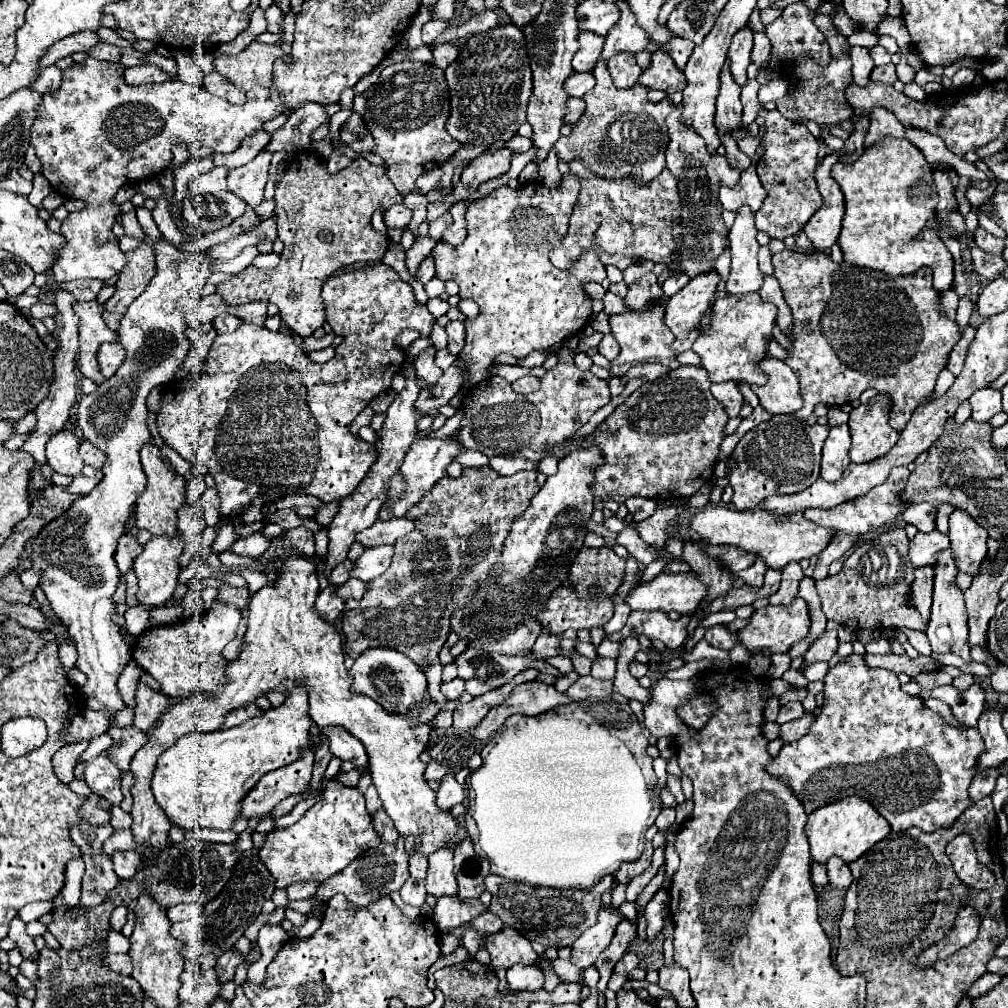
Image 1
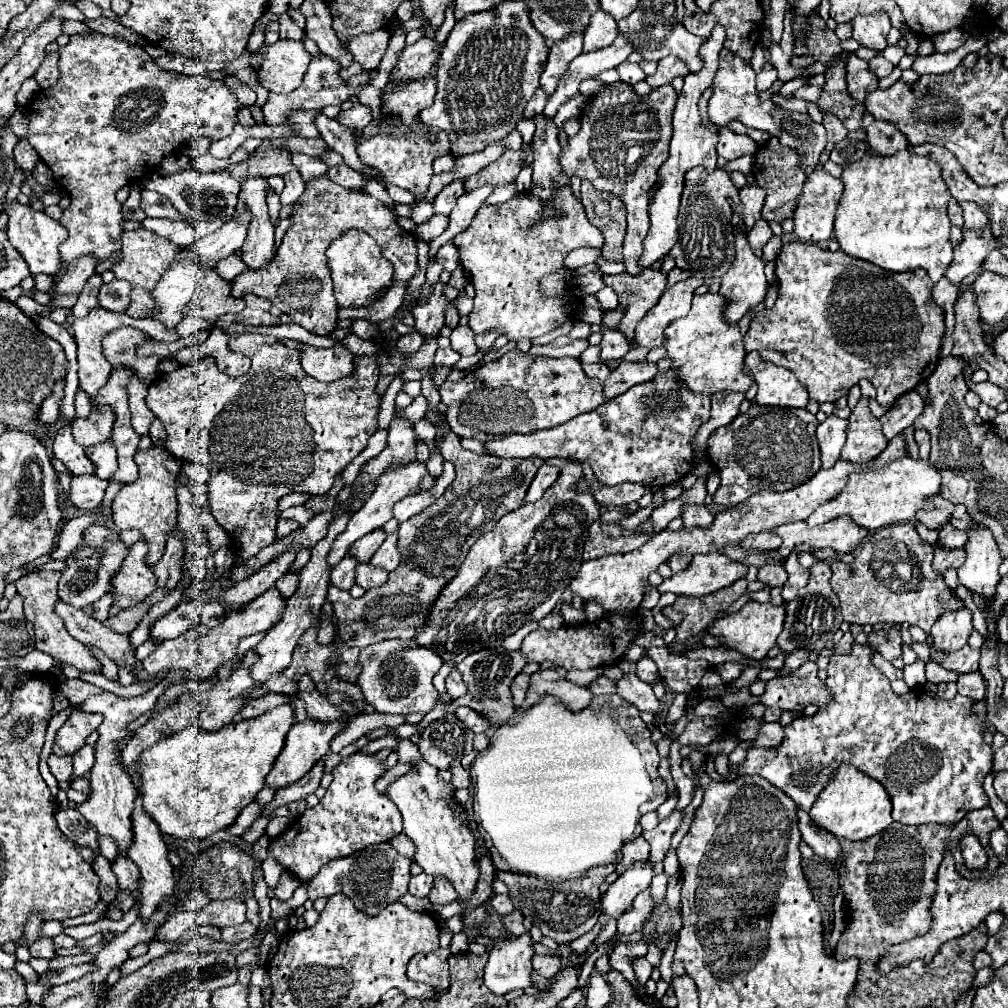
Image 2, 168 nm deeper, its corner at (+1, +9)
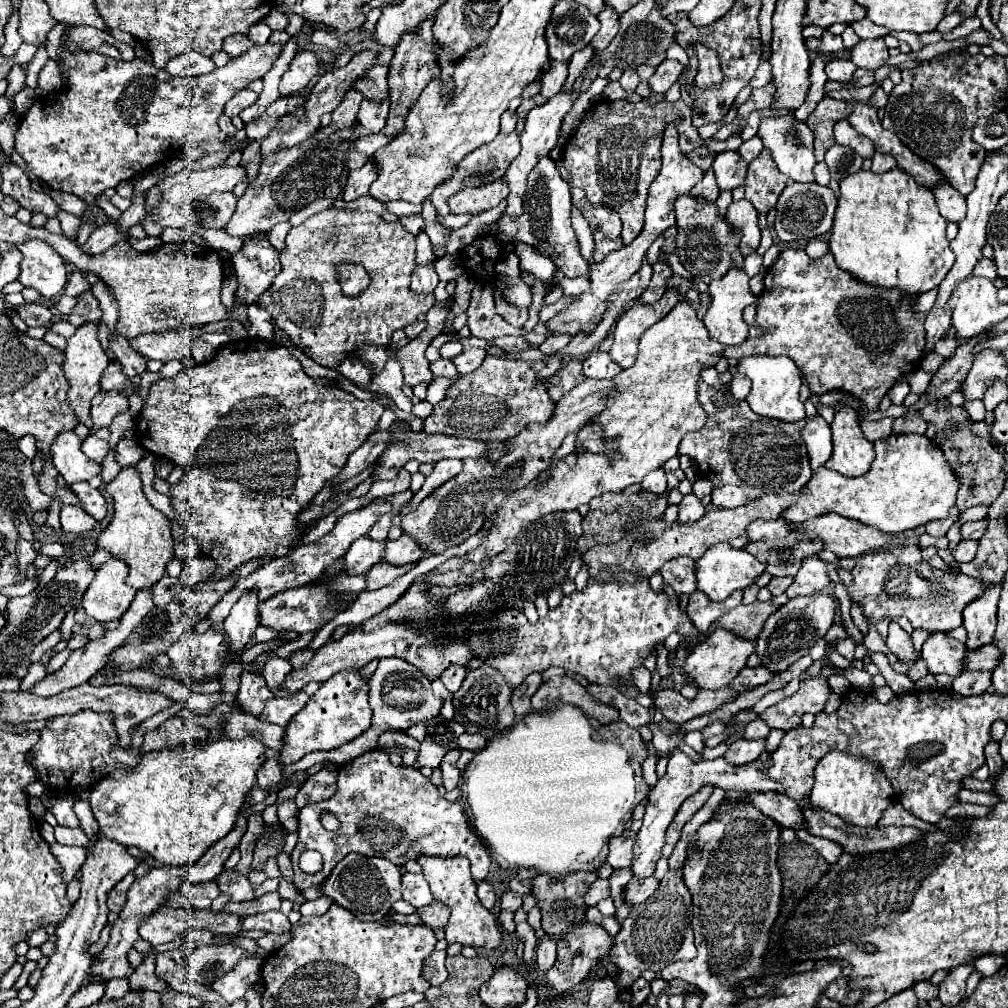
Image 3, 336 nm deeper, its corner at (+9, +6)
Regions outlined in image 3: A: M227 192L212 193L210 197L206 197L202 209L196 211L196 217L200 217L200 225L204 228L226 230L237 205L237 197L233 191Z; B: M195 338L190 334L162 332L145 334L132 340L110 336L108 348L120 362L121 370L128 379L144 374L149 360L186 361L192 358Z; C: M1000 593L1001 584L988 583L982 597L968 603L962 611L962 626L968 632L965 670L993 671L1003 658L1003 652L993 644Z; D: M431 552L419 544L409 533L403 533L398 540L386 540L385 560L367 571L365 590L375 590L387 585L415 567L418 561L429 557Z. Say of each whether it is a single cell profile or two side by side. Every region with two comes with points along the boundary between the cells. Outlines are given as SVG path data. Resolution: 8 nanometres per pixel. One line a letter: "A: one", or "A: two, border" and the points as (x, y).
A: one
B: two, border (129, 340), (128, 342), (148, 360)
C: two, border (992, 644), (979, 647), (967, 650)
D: two, border (384, 561), (396, 565), (409, 562), (415, 563)

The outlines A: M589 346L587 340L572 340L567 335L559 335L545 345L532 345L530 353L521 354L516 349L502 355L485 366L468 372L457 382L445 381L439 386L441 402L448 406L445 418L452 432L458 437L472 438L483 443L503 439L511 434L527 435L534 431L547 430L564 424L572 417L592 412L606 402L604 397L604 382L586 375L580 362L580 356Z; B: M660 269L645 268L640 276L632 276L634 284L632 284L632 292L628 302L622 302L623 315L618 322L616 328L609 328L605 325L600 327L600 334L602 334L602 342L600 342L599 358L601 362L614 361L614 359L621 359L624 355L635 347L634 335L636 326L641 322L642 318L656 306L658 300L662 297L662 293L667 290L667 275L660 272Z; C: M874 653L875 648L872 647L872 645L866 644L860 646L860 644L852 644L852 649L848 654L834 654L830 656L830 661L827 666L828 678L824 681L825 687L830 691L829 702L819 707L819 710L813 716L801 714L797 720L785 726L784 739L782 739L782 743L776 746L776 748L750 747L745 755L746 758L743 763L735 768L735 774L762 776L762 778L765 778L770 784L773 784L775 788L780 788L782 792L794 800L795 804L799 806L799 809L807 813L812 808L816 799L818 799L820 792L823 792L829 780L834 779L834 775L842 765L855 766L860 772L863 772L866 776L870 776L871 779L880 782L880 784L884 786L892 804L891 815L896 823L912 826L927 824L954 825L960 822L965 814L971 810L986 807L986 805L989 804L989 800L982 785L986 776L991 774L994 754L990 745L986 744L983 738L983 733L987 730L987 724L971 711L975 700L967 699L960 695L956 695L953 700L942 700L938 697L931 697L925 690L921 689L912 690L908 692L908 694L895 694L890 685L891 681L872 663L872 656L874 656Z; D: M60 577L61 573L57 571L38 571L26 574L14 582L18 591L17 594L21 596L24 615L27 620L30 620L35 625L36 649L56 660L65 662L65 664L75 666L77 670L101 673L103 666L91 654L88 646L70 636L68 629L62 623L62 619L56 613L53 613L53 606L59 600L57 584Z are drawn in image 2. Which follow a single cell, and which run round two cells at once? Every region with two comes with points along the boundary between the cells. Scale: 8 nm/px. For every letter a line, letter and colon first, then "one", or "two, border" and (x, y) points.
A: two, border (530, 353), (535, 355), (572, 356), (577, 359)
B: two, border (616, 327), (627, 340), (630, 349)
C: one
D: one

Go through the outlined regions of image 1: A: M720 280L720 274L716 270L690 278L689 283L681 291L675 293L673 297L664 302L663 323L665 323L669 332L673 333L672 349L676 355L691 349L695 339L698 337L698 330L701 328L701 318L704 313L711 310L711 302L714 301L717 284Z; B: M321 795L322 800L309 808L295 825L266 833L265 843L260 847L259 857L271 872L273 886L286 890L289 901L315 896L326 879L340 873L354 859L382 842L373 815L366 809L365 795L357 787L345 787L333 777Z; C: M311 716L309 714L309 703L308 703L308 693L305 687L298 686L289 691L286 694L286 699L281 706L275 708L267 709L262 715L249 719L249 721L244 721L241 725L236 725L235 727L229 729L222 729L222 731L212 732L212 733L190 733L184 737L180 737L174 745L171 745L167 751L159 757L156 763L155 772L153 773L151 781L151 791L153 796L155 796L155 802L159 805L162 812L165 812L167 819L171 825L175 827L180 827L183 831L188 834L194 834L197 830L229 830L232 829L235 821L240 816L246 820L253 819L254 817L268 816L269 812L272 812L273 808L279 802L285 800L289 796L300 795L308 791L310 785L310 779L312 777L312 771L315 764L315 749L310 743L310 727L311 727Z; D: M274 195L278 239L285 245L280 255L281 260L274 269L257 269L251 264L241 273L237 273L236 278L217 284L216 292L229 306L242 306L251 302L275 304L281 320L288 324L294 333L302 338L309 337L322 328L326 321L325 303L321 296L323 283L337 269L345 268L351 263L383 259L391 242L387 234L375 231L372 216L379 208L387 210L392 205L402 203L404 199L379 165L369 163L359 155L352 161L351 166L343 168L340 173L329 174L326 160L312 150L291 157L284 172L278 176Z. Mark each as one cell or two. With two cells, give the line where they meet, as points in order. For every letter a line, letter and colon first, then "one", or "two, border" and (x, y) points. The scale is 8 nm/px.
A: one
B: two, border (319, 884), (315, 880), (297, 880), (286, 889)
C: two, border (310, 743), (301, 750), (294, 761), (267, 772), (246, 793), (241, 802), (240, 815)
D: one

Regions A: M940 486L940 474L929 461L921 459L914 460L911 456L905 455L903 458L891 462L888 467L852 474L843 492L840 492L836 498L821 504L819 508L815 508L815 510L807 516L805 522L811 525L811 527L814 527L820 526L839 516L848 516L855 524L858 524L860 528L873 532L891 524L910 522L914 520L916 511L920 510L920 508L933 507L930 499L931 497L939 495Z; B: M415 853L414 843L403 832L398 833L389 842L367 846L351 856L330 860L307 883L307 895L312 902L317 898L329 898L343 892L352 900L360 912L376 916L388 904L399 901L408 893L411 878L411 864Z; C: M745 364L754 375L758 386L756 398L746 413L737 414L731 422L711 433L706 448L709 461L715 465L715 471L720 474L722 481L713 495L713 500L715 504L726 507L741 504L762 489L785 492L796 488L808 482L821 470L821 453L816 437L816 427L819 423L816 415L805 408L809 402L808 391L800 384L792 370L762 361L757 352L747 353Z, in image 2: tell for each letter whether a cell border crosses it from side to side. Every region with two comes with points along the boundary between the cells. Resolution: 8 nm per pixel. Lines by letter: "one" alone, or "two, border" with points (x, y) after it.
A: one
B: two, border (388, 843), (400, 852), (412, 860)
C: two, border (754, 402), (762, 405), (801, 406), (804, 408)

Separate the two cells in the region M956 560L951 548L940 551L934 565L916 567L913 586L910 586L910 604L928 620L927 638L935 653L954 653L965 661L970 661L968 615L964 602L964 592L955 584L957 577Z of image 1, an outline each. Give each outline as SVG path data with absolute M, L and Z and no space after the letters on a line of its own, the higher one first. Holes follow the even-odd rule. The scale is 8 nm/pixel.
M951 548L940 551L934 564L934 588L927 638L935 653L954 653L965 661L970 661L968 615L964 602L964 592L955 584L957 577L956 560L953 559Z
M934 565L916 567L913 586L910 586L910 604L924 619L930 619L934 588Z

